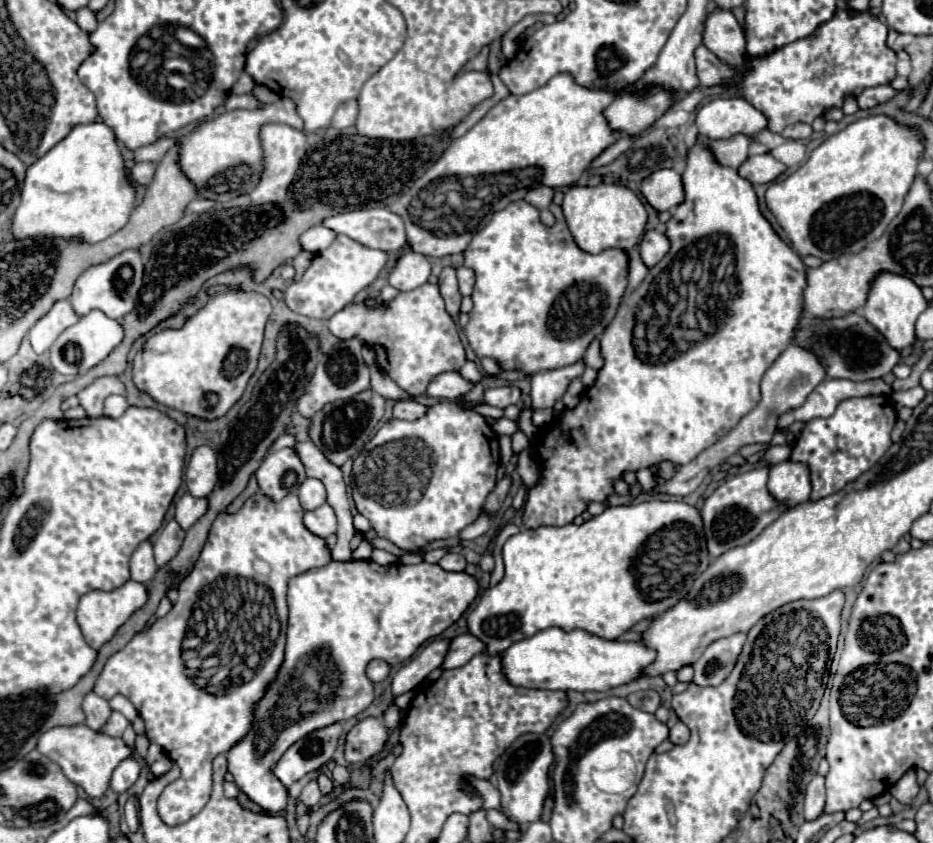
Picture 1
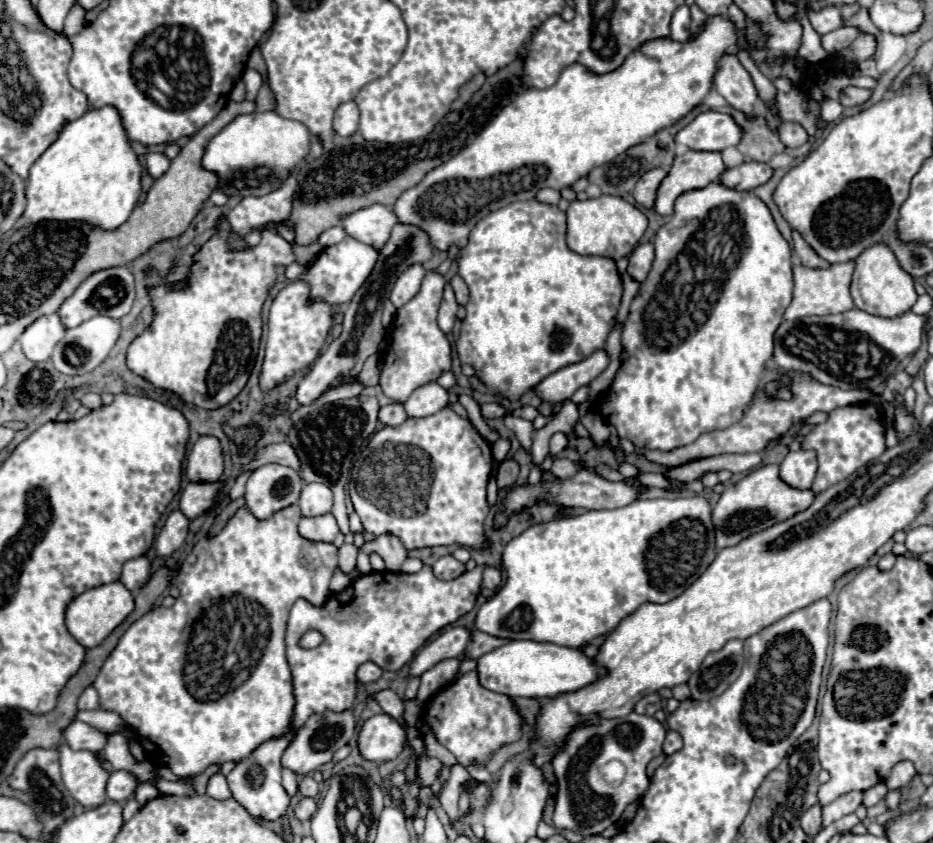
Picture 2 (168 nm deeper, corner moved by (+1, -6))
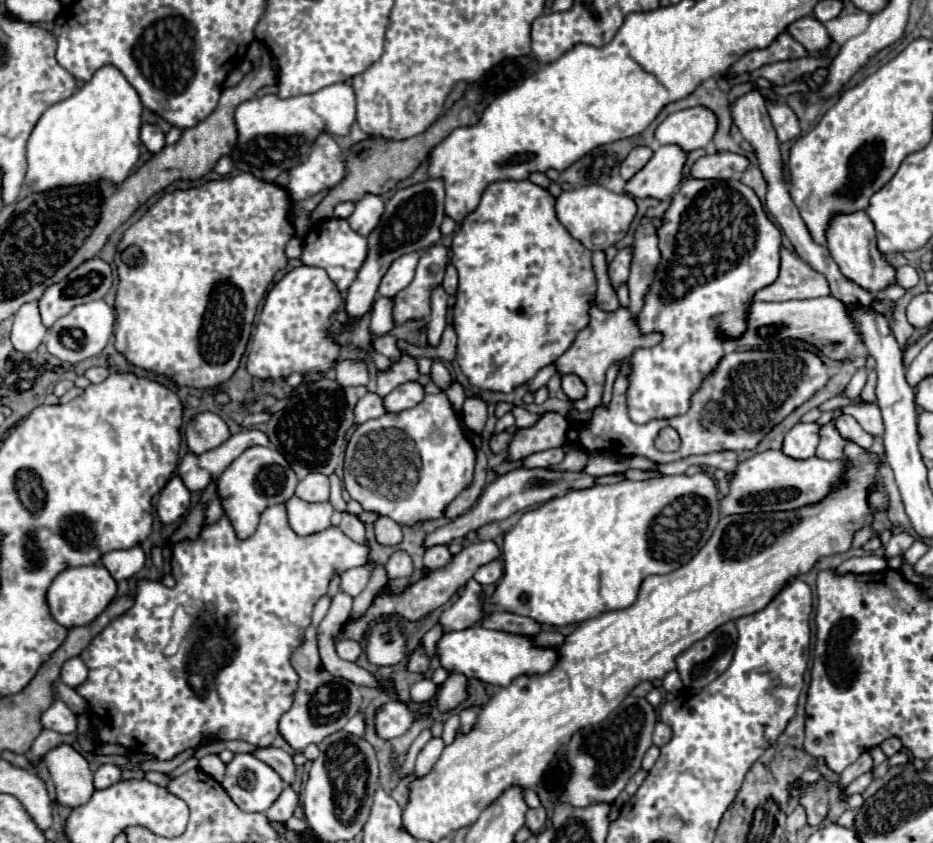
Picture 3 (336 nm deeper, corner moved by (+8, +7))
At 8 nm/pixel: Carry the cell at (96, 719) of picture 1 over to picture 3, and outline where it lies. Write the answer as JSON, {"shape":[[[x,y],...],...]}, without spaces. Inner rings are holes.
{"shape":[[[79,657],[69,659],[63,669],[61,669],[61,681],[65,685],[69,685],[71,689],[77,689],[79,685],[83,685],[87,681],[87,667]]]}

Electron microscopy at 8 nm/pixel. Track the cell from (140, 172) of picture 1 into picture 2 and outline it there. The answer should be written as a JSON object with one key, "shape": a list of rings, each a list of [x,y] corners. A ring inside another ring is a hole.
{"shape":[[[150,152],[146,156],[146,168],[152,178],[160,178],[168,170],[168,166],[170,166],[170,160],[162,152]]]}

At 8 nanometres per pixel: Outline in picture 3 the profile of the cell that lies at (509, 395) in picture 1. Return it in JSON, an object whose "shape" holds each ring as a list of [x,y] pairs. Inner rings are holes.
{"shape":[[[479,397],[465,399],[463,421],[473,433],[481,433],[485,421],[487,421],[487,403],[483,399],[479,399]]]}

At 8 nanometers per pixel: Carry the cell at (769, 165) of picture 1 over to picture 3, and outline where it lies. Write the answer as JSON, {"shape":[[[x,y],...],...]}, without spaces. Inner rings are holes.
{"shape":[[[719,151],[715,155],[705,155],[693,163],[691,175],[695,179],[731,179],[735,171],[747,171],[749,159],[739,153]]]}

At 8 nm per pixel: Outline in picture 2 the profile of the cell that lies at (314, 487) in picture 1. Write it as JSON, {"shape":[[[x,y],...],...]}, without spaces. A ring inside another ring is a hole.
{"shape":[[[304,484],[300,502],[302,516],[322,516],[332,510],[332,492],[324,484]]]}

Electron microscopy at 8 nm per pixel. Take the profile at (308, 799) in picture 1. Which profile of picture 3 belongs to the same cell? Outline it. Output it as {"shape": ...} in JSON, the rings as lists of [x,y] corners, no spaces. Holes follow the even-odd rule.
{"shape":[[[289,785],[283,789],[283,793],[279,795],[279,799],[273,803],[273,807],[269,807],[267,811],[267,819],[269,821],[277,821],[277,823],[285,823],[293,811],[299,805],[299,793],[295,793]]]}

